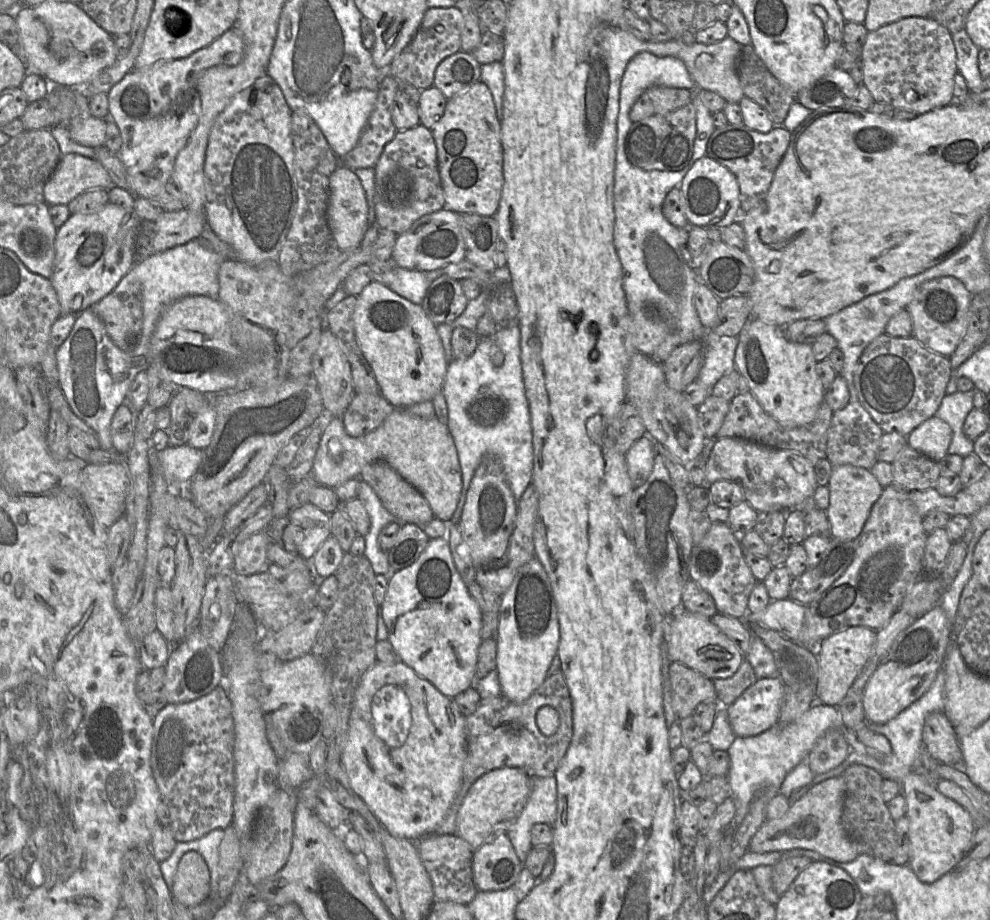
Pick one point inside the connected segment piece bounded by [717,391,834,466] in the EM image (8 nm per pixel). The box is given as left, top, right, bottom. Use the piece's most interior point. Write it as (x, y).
(746, 419)

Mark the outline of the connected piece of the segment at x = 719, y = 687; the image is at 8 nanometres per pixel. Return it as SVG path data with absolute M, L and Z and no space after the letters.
M744 659L731 677L712 680L717 694L717 702L720 706L729 706L756 680L757 677L751 664Z

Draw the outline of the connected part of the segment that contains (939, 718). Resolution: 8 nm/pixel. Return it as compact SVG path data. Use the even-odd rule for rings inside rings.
M932 712L926 717L922 738L927 751L940 763L955 767L963 765L960 740L944 712Z

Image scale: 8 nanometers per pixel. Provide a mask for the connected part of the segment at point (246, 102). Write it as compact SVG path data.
M265 74L258 78L250 88L240 91L231 99L226 108L215 120L210 131L204 162L204 212L207 229L216 234L233 249L236 256L234 259L249 264L261 264L278 259L279 252L285 241L297 207L297 189L294 174L294 147L291 137L291 115L292 110L290 109L280 86L269 74Z

